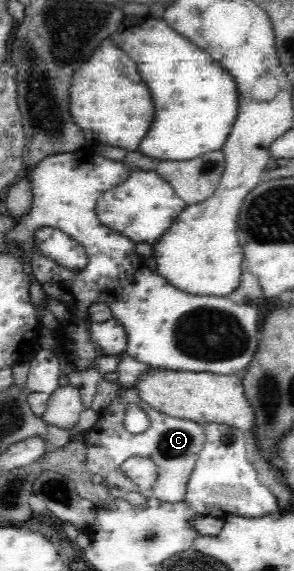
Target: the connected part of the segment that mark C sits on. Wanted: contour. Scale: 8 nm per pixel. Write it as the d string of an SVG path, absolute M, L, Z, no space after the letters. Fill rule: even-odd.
M128 388L121 400L115 399L109 407L100 410L99 413L100 419L96 425L86 432L86 470L94 475L100 475L104 483L132 490L134 483L123 473L123 463L134 456L150 458L158 466L159 471L152 487L155 498L168 503L184 502L187 481L191 471L194 471L196 460L205 443L203 425L190 419L170 417L147 407L146 403L141 403L138 398L137 389L132 388ZM130 403L146 410L149 417L148 431L140 435L131 435L124 427L124 415L127 404Z

